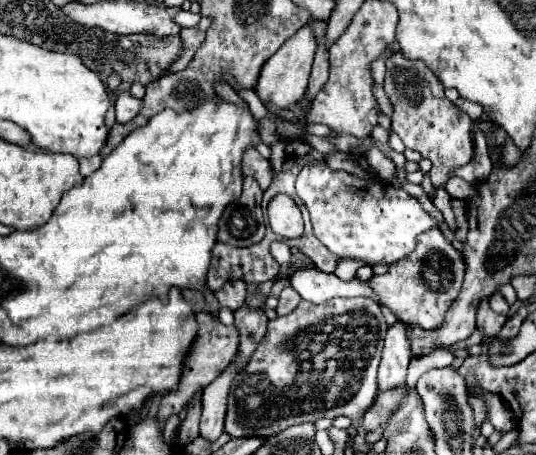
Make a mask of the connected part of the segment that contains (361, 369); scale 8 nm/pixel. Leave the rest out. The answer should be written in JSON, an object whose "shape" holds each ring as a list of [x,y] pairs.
{"shape":[[[332,298],[322,304],[302,300],[292,314],[278,316],[276,320],[268,322],[266,338],[262,344],[258,344],[250,362],[230,386],[224,430],[232,438],[274,436],[292,424],[336,416],[352,418],[352,426],[358,428],[376,394],[376,370],[380,364],[386,330],[388,326],[380,304],[372,298]]]}

